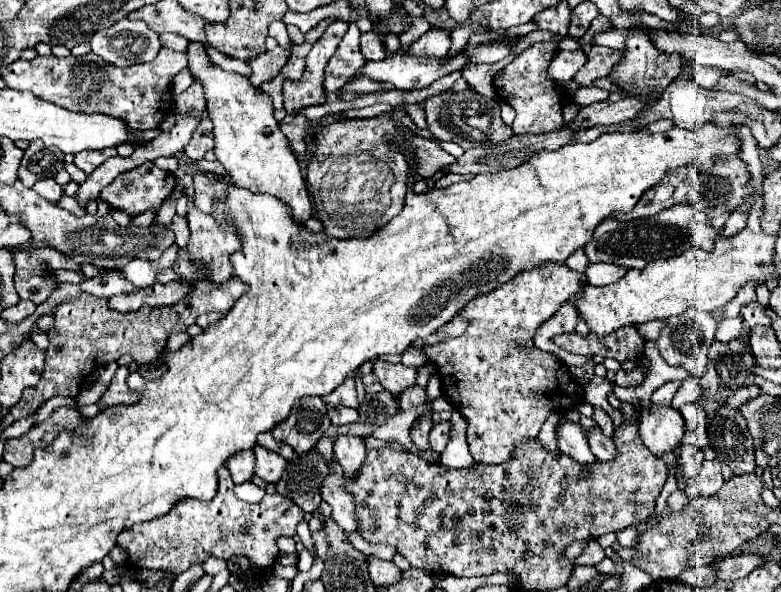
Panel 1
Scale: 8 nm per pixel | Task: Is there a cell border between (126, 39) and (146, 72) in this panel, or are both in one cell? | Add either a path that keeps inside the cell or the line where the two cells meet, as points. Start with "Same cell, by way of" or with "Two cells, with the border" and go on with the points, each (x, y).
Two cells, with the border (109, 64), (115, 64), (117, 67), (130, 67), (131, 65), (140, 64), (140, 62), (151, 62), (157, 57), (162, 47)

